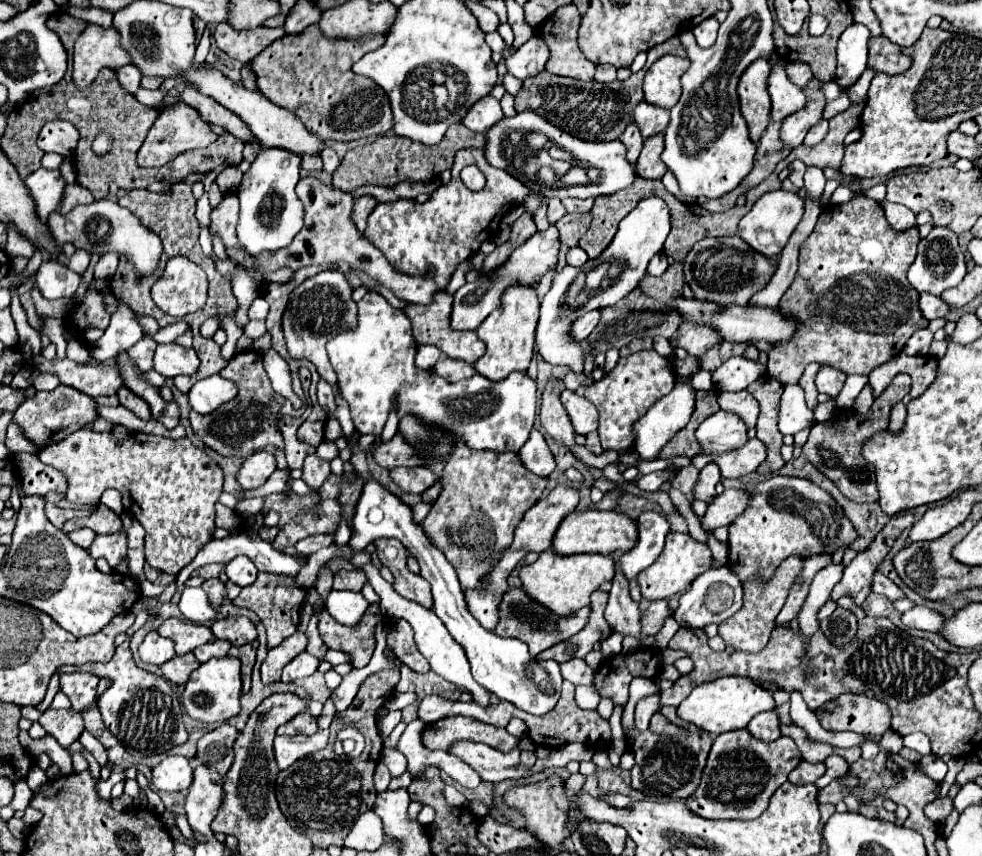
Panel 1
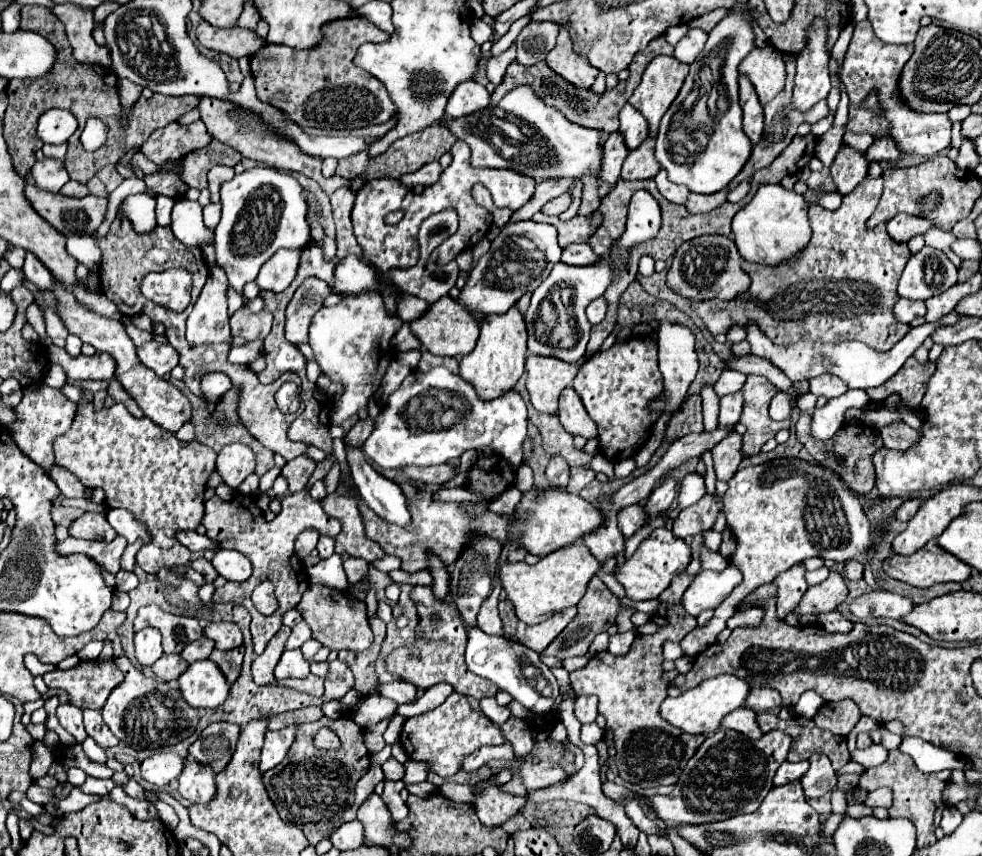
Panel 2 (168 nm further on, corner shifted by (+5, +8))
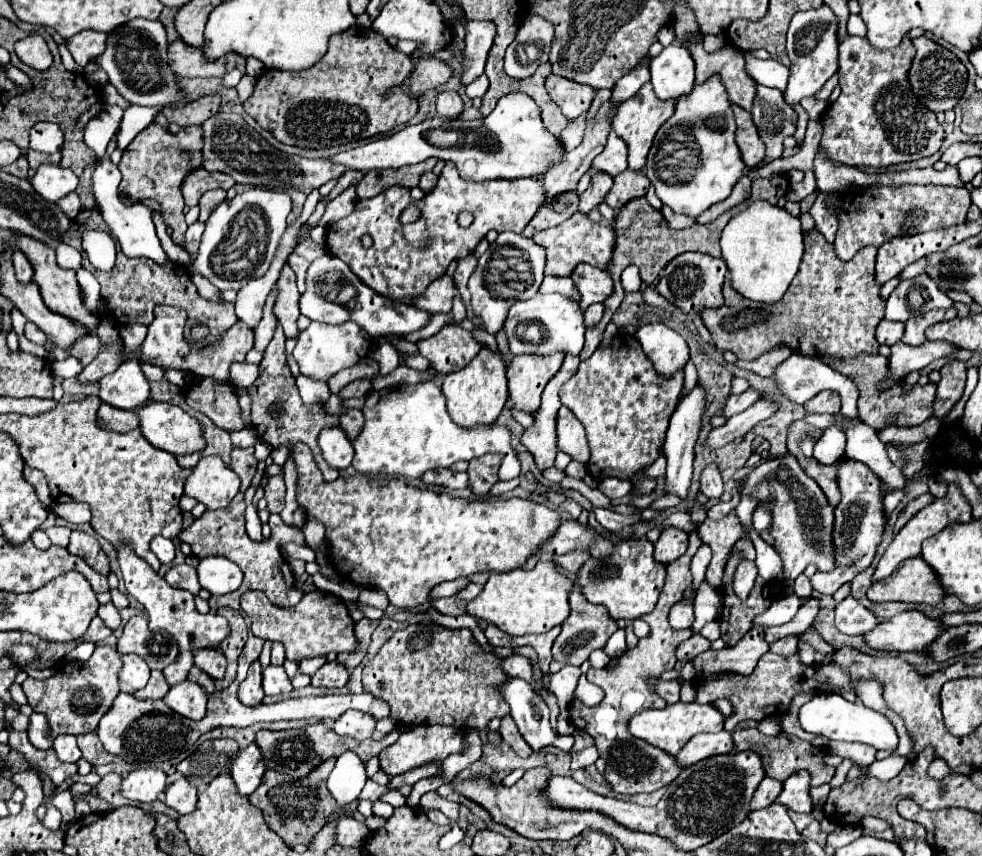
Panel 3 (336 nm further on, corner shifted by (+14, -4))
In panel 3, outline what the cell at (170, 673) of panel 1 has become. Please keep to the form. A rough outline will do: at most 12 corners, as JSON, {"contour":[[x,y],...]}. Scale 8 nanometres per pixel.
{"contour":[[152,670],[148,684],[134,692],[136,698],[158,700],[168,692],[160,670]]}

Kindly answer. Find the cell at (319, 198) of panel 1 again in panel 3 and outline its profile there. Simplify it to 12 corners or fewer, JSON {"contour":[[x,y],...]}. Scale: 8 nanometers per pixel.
{"contour":[[436,278],[414,306],[430,314],[452,310],[454,280]]}

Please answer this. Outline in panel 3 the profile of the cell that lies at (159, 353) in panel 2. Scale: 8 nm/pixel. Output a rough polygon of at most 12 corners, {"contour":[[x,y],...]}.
{"contour":[[138,360],[100,382],[100,400],[132,410],[150,396]]}

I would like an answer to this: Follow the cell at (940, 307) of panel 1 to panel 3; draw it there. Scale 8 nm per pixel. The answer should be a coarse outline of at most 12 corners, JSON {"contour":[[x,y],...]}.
{"contour":[[882,320],[876,328],[880,344],[902,340],[904,324]]}

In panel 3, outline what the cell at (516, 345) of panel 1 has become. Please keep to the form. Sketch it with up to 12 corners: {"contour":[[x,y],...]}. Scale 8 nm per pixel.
{"contour":[[482,346],[442,384],[458,426],[492,424],[508,400],[506,362]]}

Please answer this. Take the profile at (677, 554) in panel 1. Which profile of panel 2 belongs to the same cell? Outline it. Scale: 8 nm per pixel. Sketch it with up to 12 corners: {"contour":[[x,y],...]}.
{"contour":[[657,528],[615,578],[633,602],[653,600],[691,562],[671,530]]}

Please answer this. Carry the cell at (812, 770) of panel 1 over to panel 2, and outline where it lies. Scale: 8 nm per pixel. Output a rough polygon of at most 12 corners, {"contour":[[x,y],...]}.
{"contour":[[783,762],[773,778],[775,786],[799,780],[807,762]]}

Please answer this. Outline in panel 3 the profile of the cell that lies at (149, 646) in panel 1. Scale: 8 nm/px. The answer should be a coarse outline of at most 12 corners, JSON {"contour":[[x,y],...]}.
{"contour":[[124,654],[120,682],[132,690],[146,686],[150,666],[136,654]]}

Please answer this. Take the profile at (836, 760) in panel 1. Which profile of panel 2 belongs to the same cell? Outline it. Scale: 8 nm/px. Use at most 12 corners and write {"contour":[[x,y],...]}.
{"contour":[[825,754],[809,758],[801,786],[809,798],[821,798],[837,786]]}

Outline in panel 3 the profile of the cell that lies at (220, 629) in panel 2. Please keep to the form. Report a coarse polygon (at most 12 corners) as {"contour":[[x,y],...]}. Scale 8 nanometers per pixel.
{"contour":[[196,650],[194,664],[222,680],[226,658],[220,650]]}

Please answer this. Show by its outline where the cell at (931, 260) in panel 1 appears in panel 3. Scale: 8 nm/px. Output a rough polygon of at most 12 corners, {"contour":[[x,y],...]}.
{"contour":[[918,274],[902,280],[886,304],[886,320],[906,322],[952,300]]}

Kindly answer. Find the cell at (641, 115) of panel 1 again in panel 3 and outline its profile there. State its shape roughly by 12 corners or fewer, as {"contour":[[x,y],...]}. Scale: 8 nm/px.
{"contour":[[610,130],[604,150],[592,160],[592,172],[624,172],[626,142]]}

